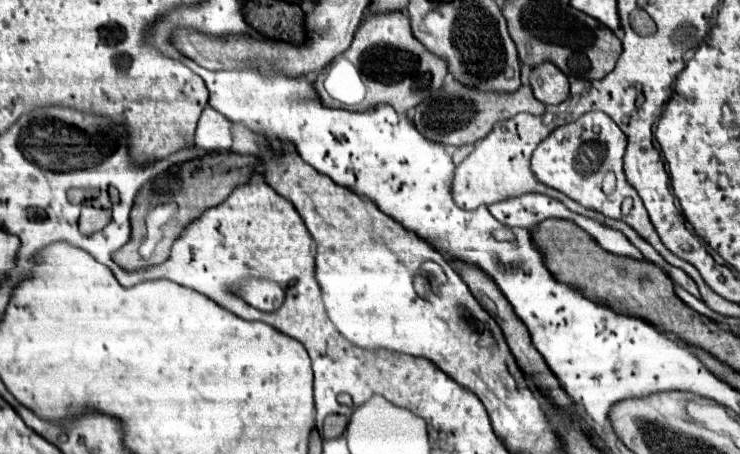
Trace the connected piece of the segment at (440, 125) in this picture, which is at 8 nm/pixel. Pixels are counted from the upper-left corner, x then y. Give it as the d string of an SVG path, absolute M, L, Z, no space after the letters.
M520 86L516 92L484 92L478 88L466 88L466 92L474 94L474 102L464 98L454 98L454 96L442 96L442 98L428 98L424 100L424 104L416 106L416 114L412 122L416 124L418 132L442 144L462 146L484 138L492 130L492 126L500 120L514 118L520 112L542 116L546 108L542 102L536 100L530 86Z

